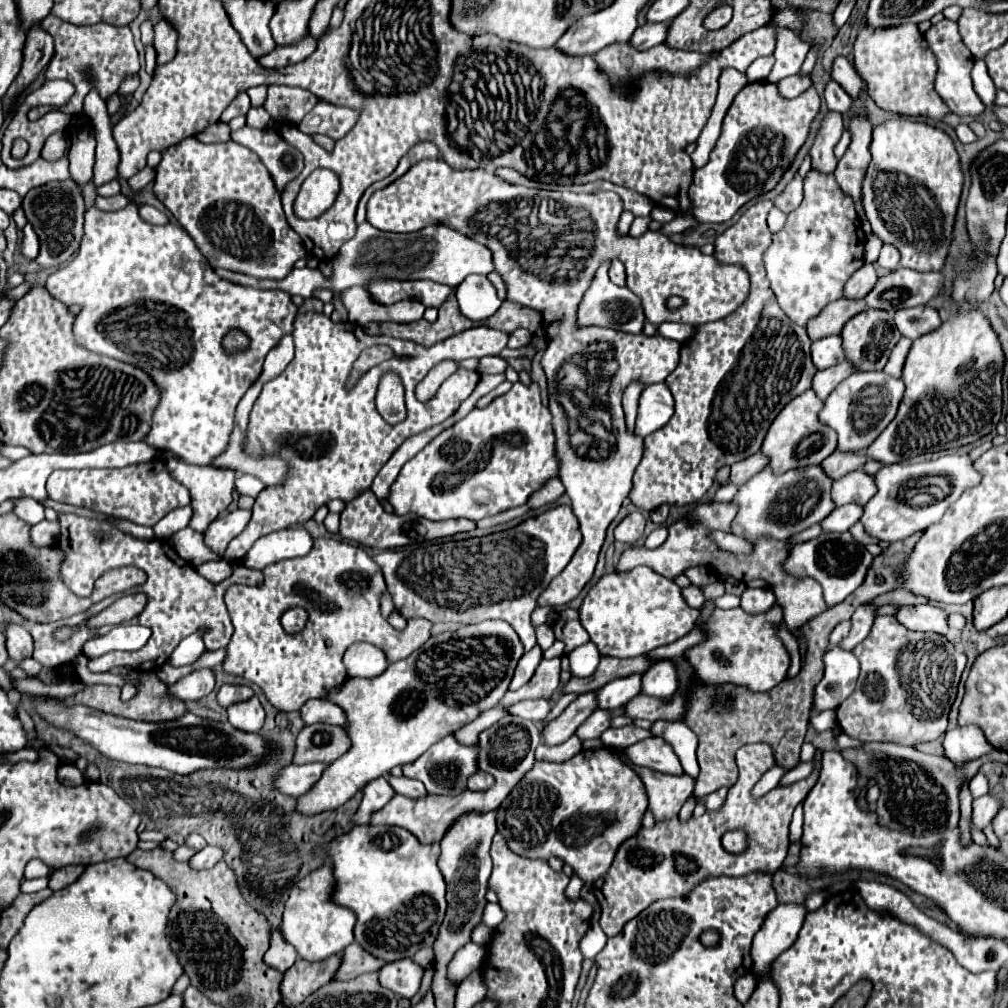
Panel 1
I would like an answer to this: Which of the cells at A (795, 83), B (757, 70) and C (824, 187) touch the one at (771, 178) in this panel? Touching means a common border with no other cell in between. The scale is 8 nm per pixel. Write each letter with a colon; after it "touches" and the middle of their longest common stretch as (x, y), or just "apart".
A: touches (792, 97)
B: touches (757, 81)
C: apart

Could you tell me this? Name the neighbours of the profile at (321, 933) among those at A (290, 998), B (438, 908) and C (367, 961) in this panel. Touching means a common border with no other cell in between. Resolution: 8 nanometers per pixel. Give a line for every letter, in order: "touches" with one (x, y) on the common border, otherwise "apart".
A: touches (318, 961)
B: touches (340, 905)
C: touches (346, 947)

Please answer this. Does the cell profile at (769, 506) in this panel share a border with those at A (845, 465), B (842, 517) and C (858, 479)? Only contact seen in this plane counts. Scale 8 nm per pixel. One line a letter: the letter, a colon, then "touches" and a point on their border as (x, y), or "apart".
A: touches (826, 474)
B: touches (826, 515)
C: touches (830, 495)

